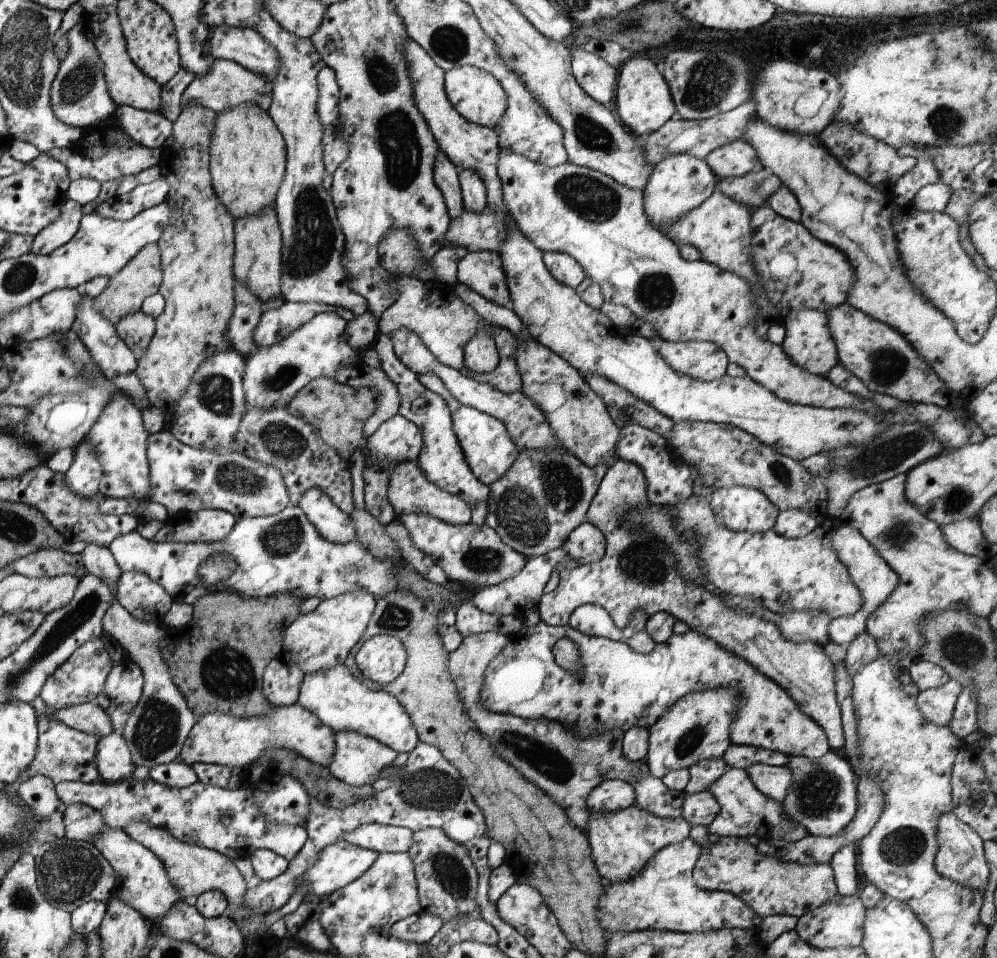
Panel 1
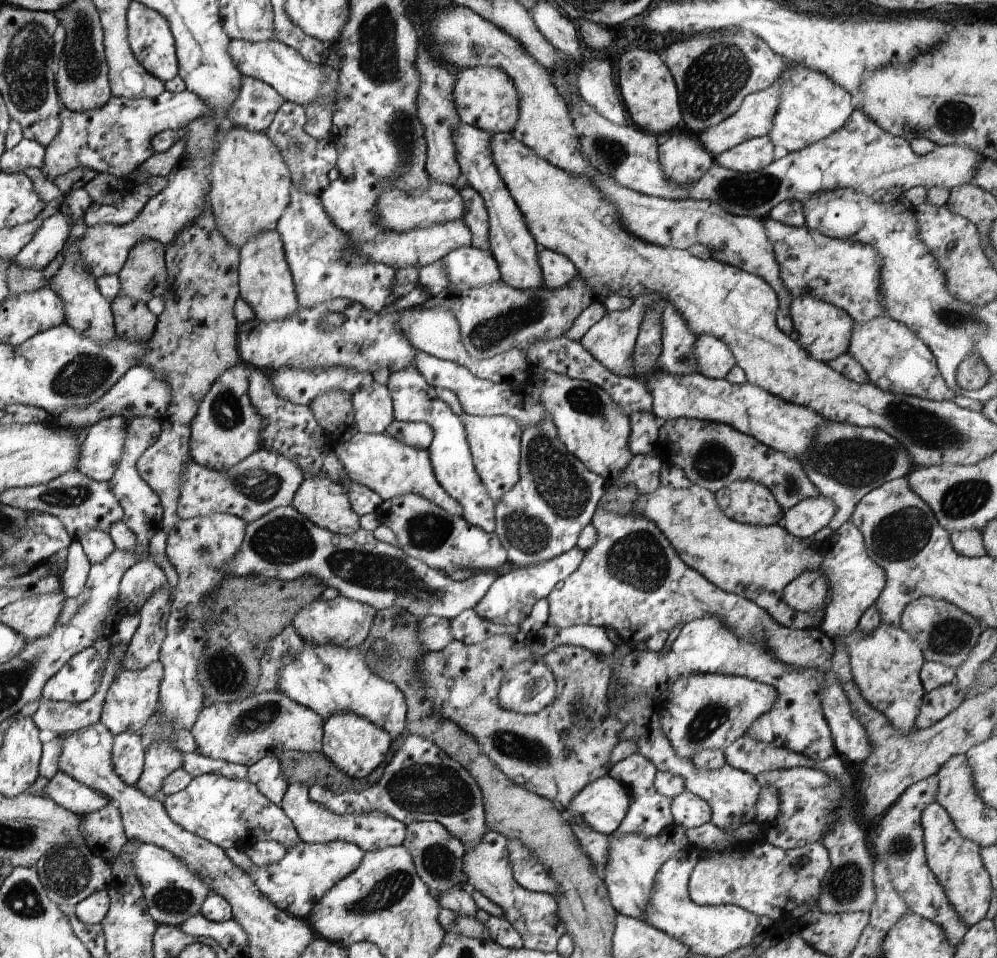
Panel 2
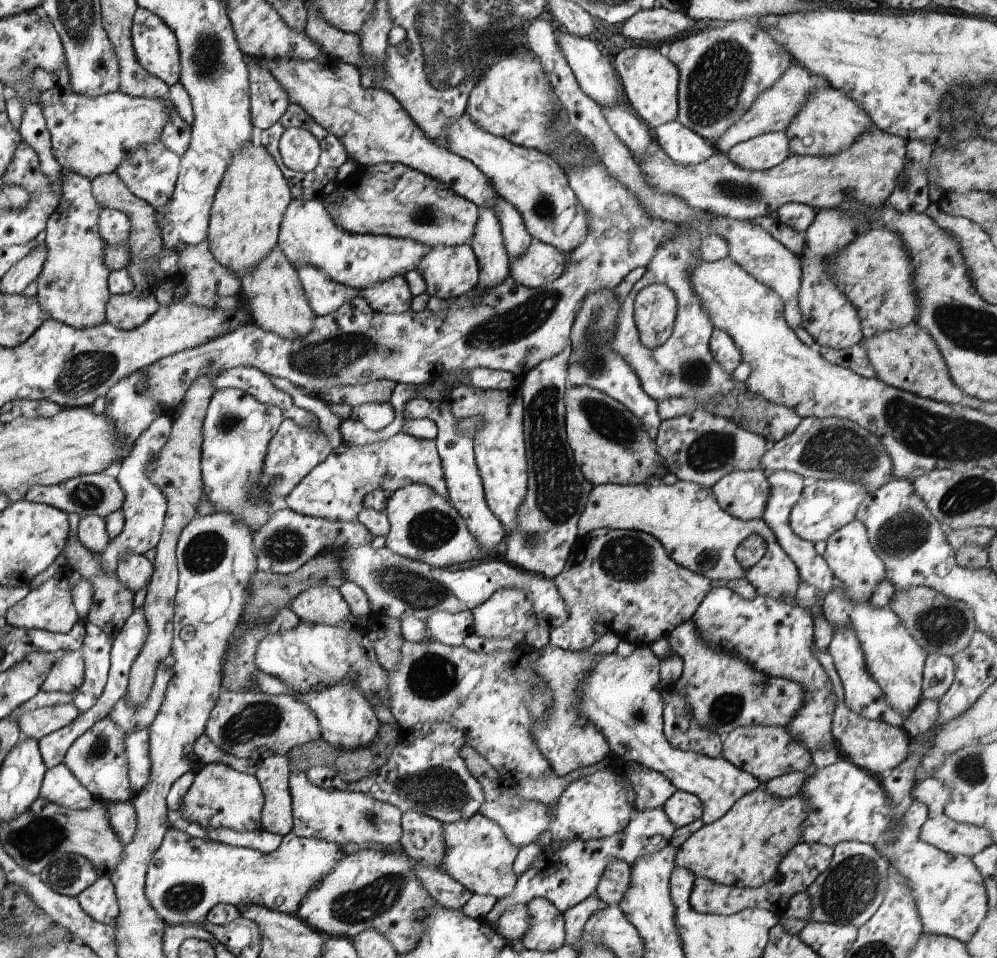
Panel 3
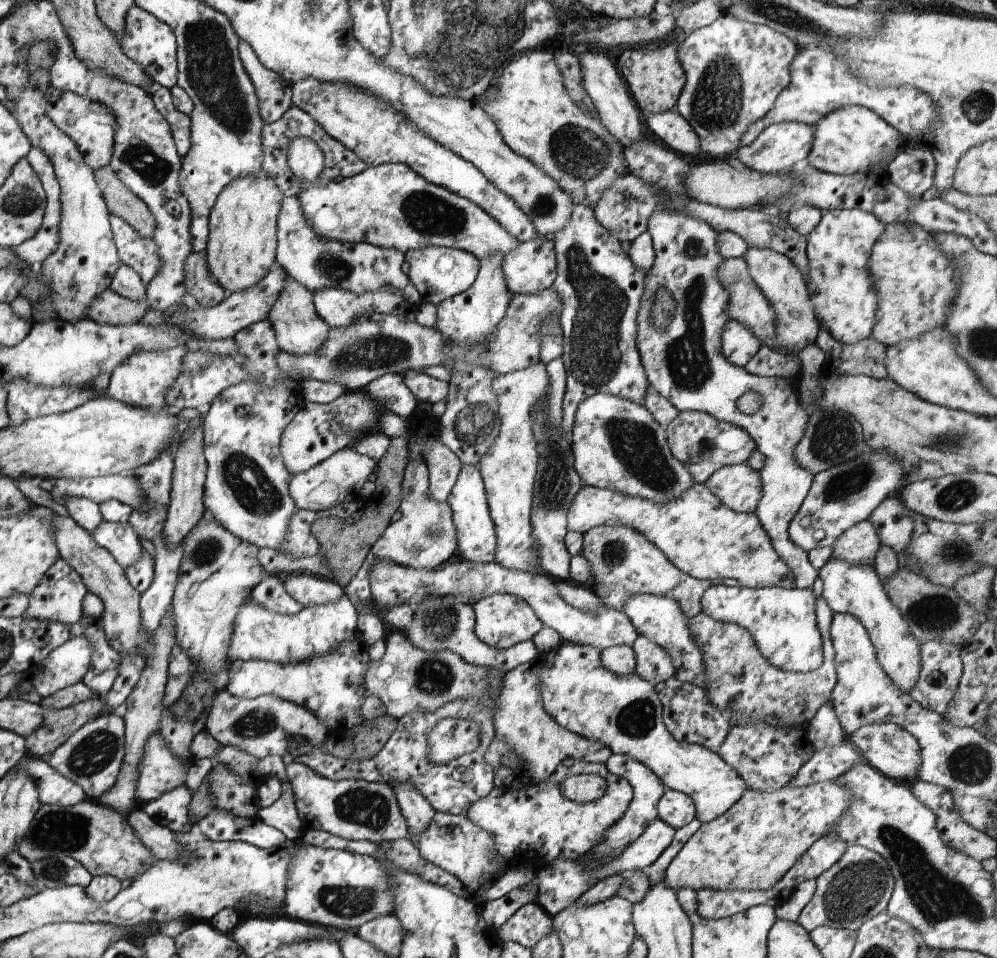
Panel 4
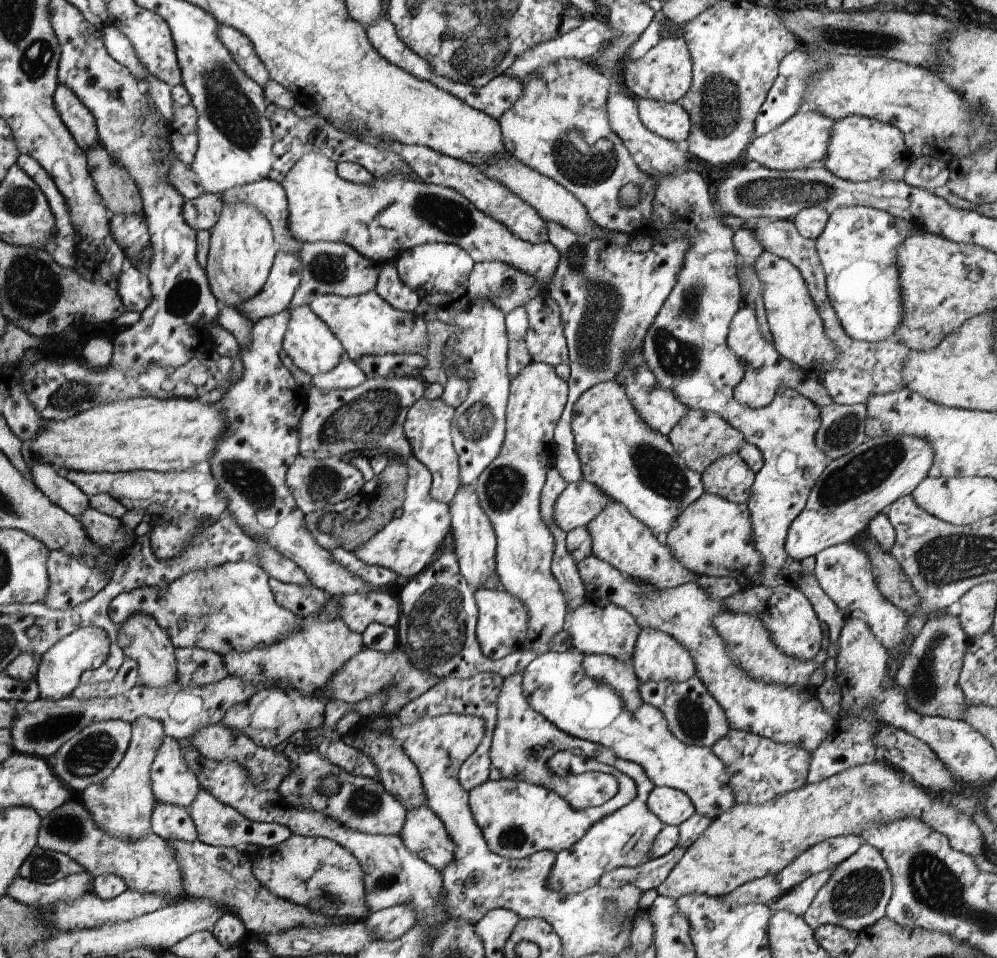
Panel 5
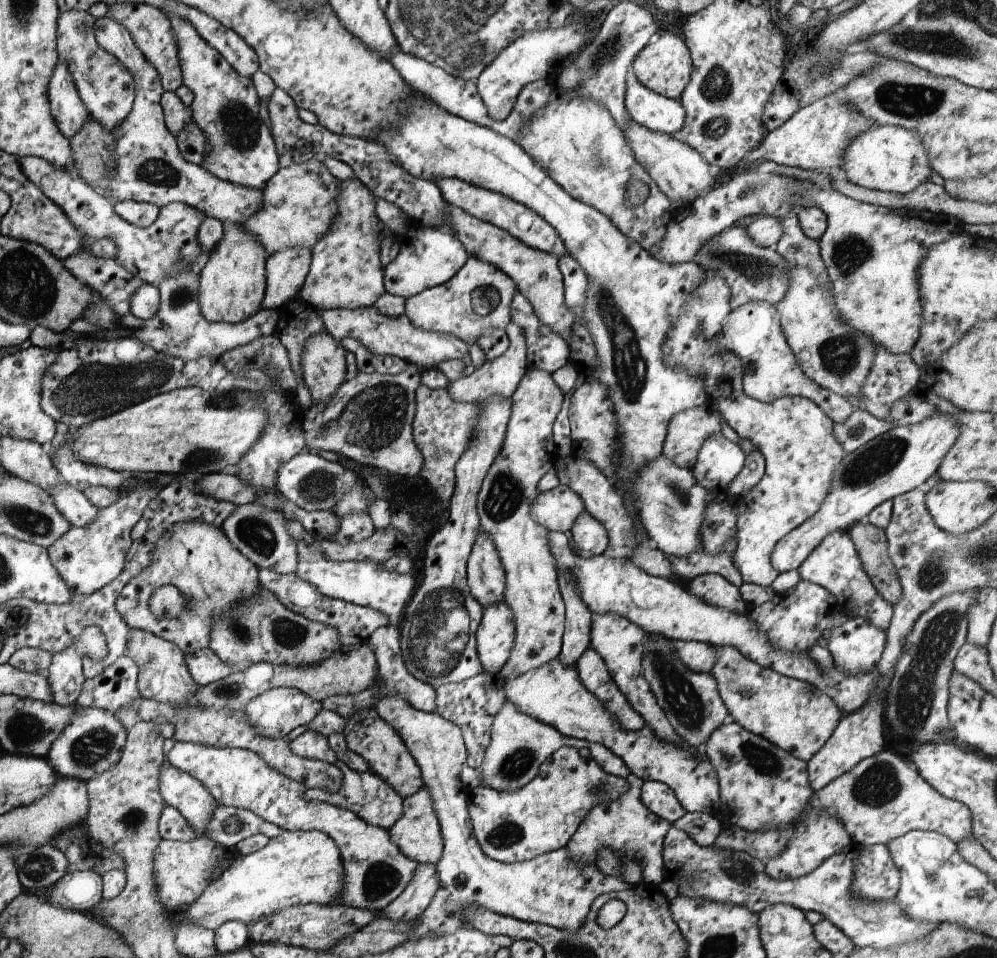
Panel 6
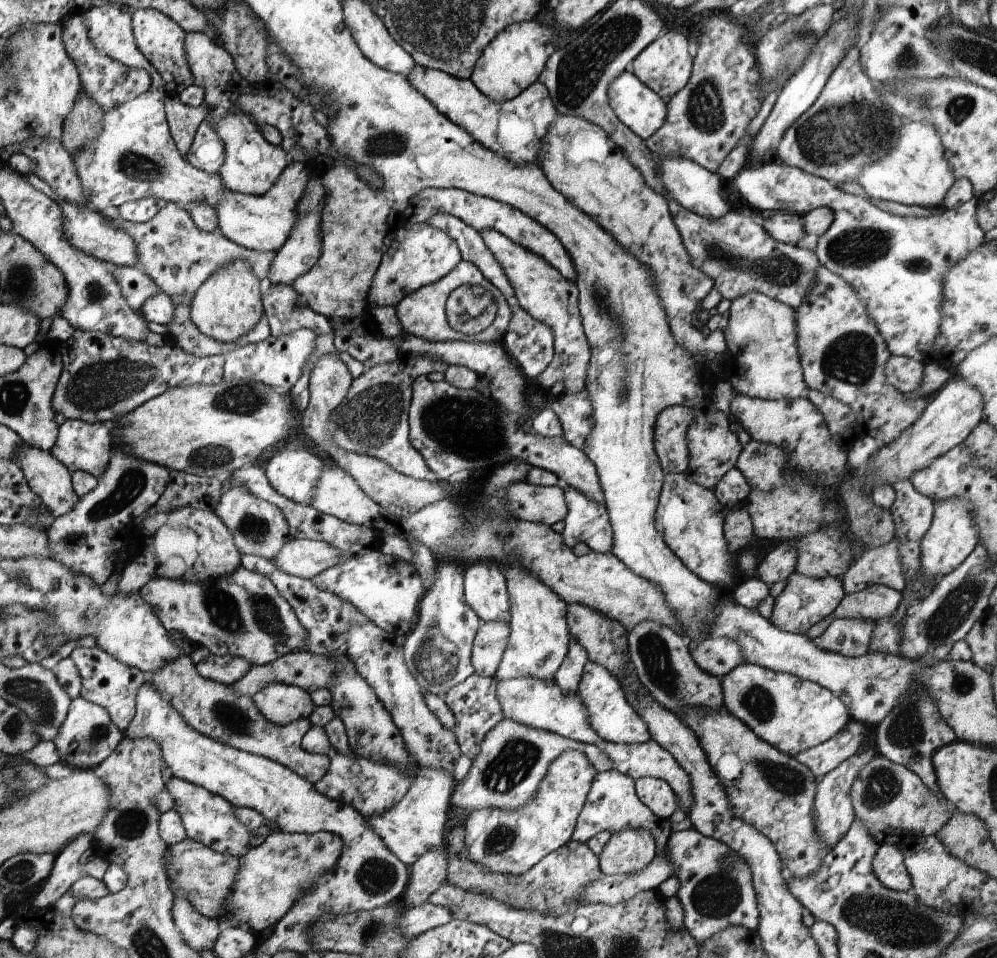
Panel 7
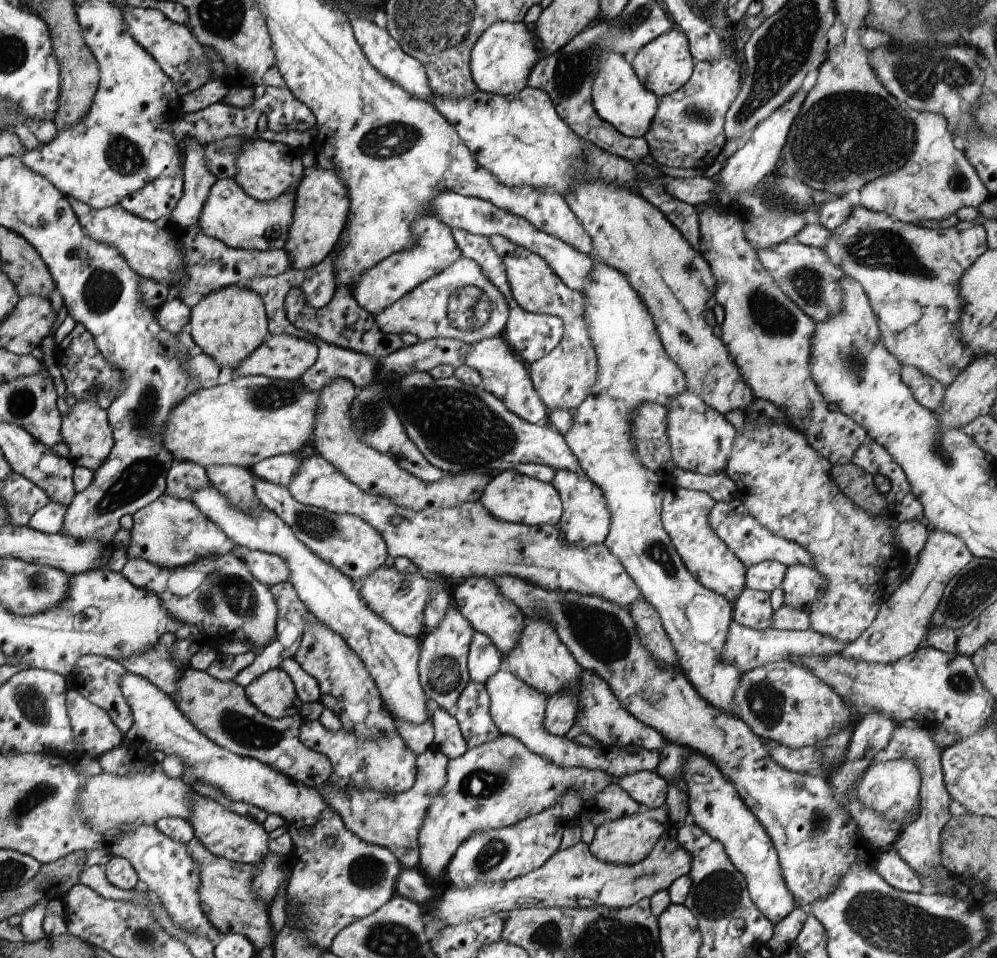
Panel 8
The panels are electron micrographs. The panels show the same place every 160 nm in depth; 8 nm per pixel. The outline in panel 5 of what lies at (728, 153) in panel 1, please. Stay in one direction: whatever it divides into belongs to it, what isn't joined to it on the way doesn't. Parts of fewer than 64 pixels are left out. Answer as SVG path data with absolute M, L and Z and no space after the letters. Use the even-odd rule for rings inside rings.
M799 110L774 130L752 138L746 148L746 156L750 161L754 160L775 171L793 171L812 163L822 163L834 123L835 121L822 113Z

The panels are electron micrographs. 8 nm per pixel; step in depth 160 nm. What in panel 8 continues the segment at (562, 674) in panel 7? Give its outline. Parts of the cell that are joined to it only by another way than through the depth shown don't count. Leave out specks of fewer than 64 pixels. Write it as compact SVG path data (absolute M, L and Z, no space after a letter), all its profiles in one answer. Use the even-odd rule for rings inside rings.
M558 692L549 698L548 707L544 714L544 730L556 738L564 738L575 724L577 716L576 698L570 692Z

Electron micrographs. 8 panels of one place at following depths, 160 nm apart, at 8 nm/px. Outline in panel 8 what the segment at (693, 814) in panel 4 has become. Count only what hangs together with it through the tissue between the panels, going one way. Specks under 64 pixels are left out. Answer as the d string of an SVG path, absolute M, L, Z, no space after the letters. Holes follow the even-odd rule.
M642 770L626 774L615 780L618 788L626 792L638 805L647 808L658 808L666 803L669 792L668 782L658 775L656 771Z

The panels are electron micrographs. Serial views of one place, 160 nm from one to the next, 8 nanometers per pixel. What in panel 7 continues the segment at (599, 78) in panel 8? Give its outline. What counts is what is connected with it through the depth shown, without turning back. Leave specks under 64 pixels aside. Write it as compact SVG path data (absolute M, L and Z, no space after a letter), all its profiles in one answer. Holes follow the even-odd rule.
M629 70L611 82L607 93L614 114L641 139L649 139L666 122L667 102Z

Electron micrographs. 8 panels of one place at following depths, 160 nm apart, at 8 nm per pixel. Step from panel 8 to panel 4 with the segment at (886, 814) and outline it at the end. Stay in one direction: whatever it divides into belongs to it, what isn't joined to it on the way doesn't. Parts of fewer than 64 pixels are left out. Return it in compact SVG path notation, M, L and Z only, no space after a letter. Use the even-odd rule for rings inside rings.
M837 780L775 791L748 789L722 816L702 823L672 859L664 882L675 891L709 888L717 891L765 891L772 888L825 832L835 827L853 799Z

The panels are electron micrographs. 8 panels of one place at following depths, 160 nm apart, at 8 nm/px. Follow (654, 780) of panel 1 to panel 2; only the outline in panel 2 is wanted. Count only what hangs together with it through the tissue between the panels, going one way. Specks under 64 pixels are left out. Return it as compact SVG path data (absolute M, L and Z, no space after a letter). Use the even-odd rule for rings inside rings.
M634 753L611 766L609 775L627 785L631 794L629 811L624 817L622 824L617 828L615 837L618 835L624 836L626 833L642 833L647 837L653 837L659 835L664 828L669 827L673 823L671 804L674 799L660 794L654 788L654 779L657 771L655 764L650 759L647 759L647 756L640 753Z

